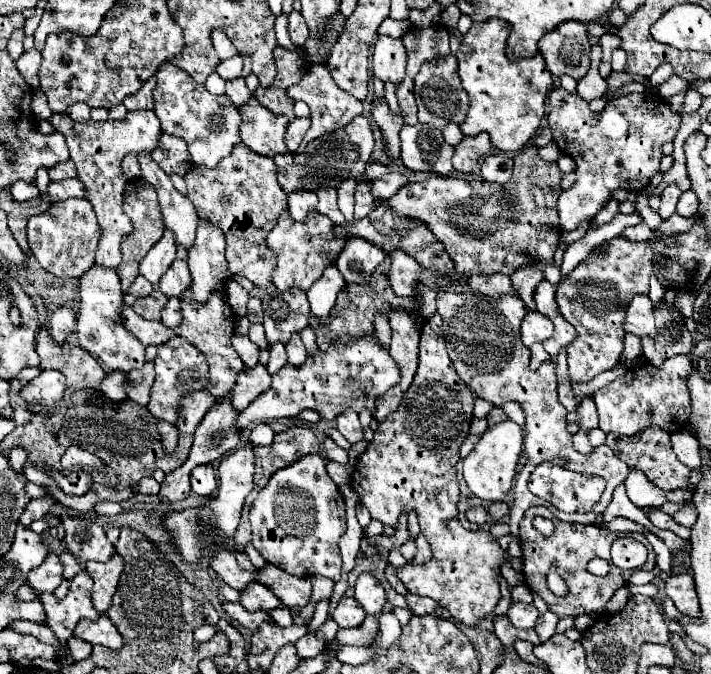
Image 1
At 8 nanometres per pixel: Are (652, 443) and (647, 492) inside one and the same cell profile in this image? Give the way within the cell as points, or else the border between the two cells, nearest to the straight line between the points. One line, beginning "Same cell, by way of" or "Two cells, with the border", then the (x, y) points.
Two cells, with the border (630, 469), (642, 471), (653, 485), (656, 485), (663, 491), (671, 492), (679, 489), (688, 489), (694, 492)

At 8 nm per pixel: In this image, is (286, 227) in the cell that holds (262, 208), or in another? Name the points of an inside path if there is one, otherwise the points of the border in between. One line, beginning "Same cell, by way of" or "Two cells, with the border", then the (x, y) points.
Two cells, with the border (273, 284), (277, 256), (269, 245), (266, 244), (266, 238), (277, 224), (278, 218), (283, 213), (288, 212)

